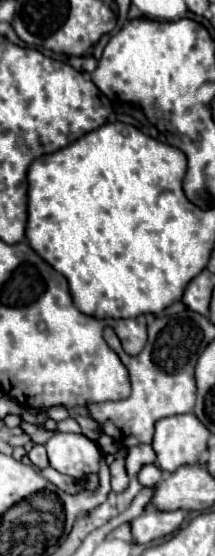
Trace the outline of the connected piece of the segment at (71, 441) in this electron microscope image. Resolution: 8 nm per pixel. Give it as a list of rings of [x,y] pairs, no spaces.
[[[55,433],[45,443],[45,447],[49,455],[49,465],[63,475],[83,481],[89,473],[99,471],[101,451],[85,435]]]

